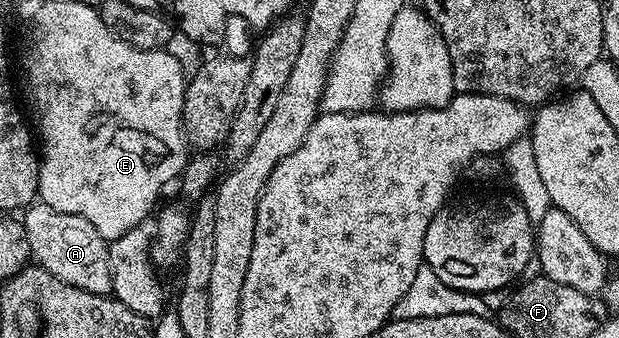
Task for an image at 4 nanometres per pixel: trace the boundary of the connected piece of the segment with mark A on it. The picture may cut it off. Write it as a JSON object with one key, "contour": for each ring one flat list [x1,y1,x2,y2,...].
{"contour":[[39,200,26,207,21,221,25,228,25,236,29,240,31,257,38,265,45,267,53,276,57,276,57,280,73,284,73,288,81,288,94,294,111,294,108,243,97,232,97,228,89,224,89,220,57,212]]}

